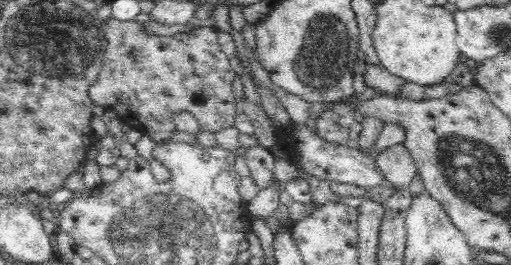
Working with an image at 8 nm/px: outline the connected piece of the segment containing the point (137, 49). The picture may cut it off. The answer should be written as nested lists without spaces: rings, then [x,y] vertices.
[[[111,16],[108,20],[109,22],[107,24],[101,25],[102,31],[104,32],[105,38],[108,42],[108,48],[106,49],[104,57],[104,64],[99,72],[98,79],[96,79],[92,85],[89,85],[87,91],[87,94],[94,105],[101,105],[105,109],[114,110],[120,120],[126,122],[130,127],[134,127],[140,132],[150,134],[150,136],[152,136],[152,140],[156,140],[158,145],[163,144],[169,139],[172,133],[176,132],[174,124],[170,121],[170,115],[176,113],[177,111],[188,111],[192,113],[192,115],[198,118],[201,129],[207,129],[208,131],[212,131],[214,134],[218,133],[218,131],[222,131],[224,128],[235,126],[236,95],[234,95],[234,87],[232,86],[234,85],[235,71],[232,69],[232,65],[230,65],[228,57],[223,53],[220,43],[218,43],[218,30],[211,26],[194,28],[189,32],[178,32],[172,36],[146,36],[146,34],[140,30],[142,24],[134,22],[134,20],[120,21],[119,19],[114,19]]]

